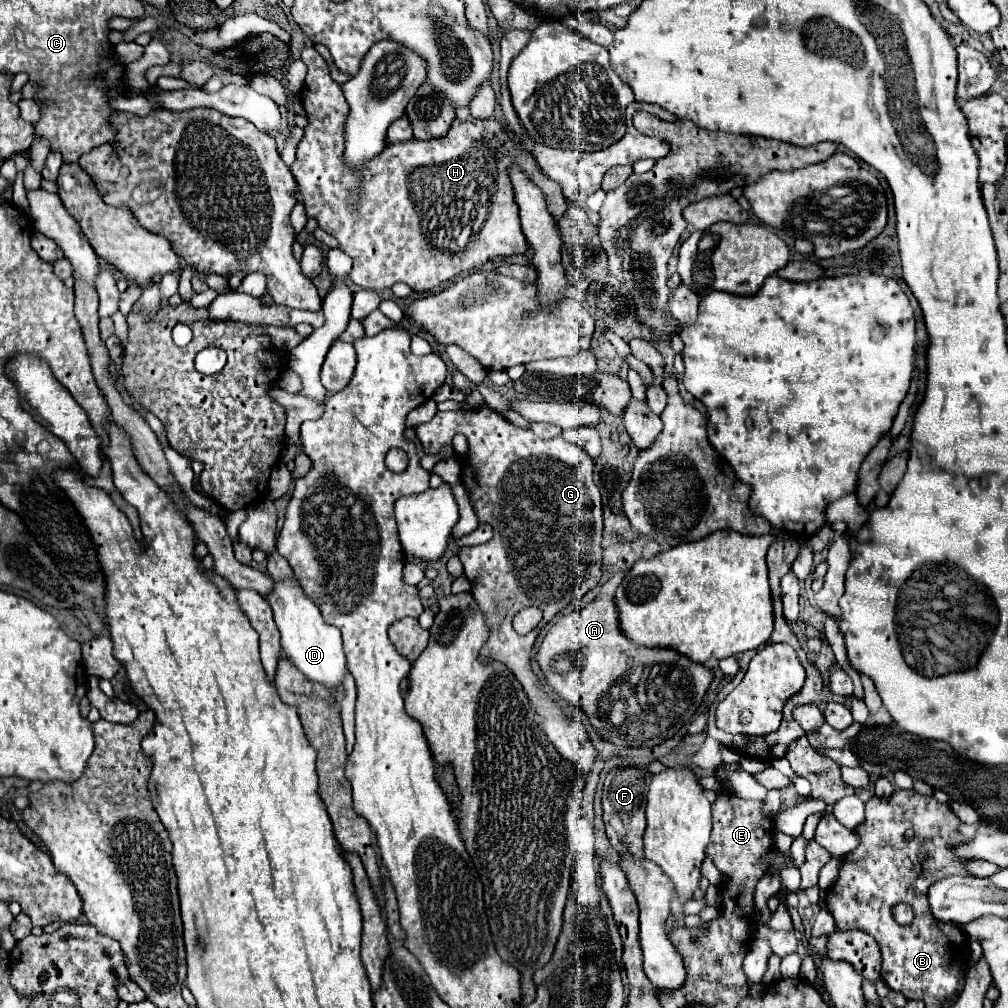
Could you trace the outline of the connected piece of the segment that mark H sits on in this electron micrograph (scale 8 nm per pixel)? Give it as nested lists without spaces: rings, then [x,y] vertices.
[[[307,46],[303,52],[301,52],[301,60],[307,64],[307,78],[305,78],[305,86],[301,90],[301,102],[303,102],[303,108],[307,110],[309,114],[309,124],[307,128],[304,128],[304,136],[297,146],[297,160],[293,162],[291,166],[291,172],[295,176],[295,180],[299,182],[299,188],[301,188],[301,194],[303,194],[303,204],[305,204],[305,210],[307,210],[307,216],[315,216],[319,226],[323,228],[327,234],[335,236],[339,246],[353,258],[353,268],[351,268],[351,280],[361,286],[361,288],[367,288],[367,290],[385,290],[385,288],[391,288],[393,284],[397,282],[403,282],[407,284],[411,290],[415,292],[437,292],[445,282],[457,278],[461,272],[467,272],[467,270],[473,270],[473,268],[479,268],[483,266],[485,262],[489,262],[491,258],[495,256],[515,256],[515,254],[523,254],[527,250],[527,240],[519,228],[519,208],[513,200],[513,188],[511,188],[511,182],[509,182],[509,176],[507,176],[507,168],[511,166],[511,162],[519,162],[519,166],[523,170],[527,170],[527,174],[535,180],[535,184],[539,184],[539,188],[543,190],[543,194],[547,196],[547,206],[551,208],[551,214],[555,216],[555,220],[559,216],[563,216],[567,212],[567,202],[565,198],[561,196],[561,188],[559,184],[555,184],[553,180],[549,180],[547,176],[543,176],[539,170],[537,170],[537,164],[533,160],[533,156],[529,156],[521,144],[517,144],[515,140],[511,140],[503,126],[497,122],[497,120],[467,120],[463,124],[459,124],[457,120],[453,122],[451,130],[447,136],[439,138],[439,140],[429,140],[429,142],[419,142],[419,140],[411,140],[411,144],[395,144],[395,146],[389,146],[381,152],[381,156],[377,156],[371,164],[367,164],[367,180],[363,184],[363,200],[359,202],[359,216],[351,216],[345,208],[345,202],[347,202],[347,192],[351,190],[351,184],[355,184],[355,180],[351,180],[351,172],[347,172],[347,168],[343,168],[343,116],[347,116],[347,102],[345,102],[345,96],[339,88],[337,82],[331,80],[329,76],[329,66],[325,64],[325,60],[317,54],[317,50],[313,46]]]

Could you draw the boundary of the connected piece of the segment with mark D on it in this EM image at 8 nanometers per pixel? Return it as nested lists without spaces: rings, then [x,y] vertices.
[[[295,578],[275,582],[275,592],[271,592],[271,596],[267,596],[267,602],[273,610],[275,624],[281,632],[283,654],[305,678],[325,686],[337,698],[339,688],[343,688],[343,680],[347,674],[347,660],[345,660],[339,630],[321,620],[319,608],[303,594],[303,590]]]

